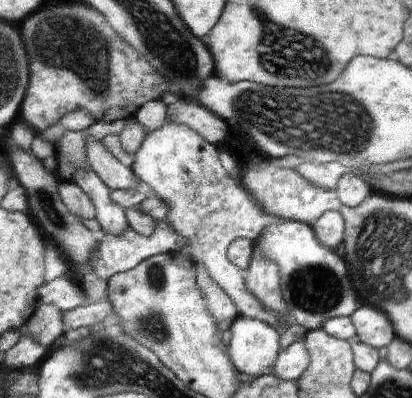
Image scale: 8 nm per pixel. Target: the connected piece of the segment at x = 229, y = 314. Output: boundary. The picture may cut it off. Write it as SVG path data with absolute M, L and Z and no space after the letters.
M198 263L195 265L198 271L198 283L205 296L205 301L212 316L217 320L217 324L223 320L234 320L238 314L238 307L233 302L229 294L209 275L207 268Z

